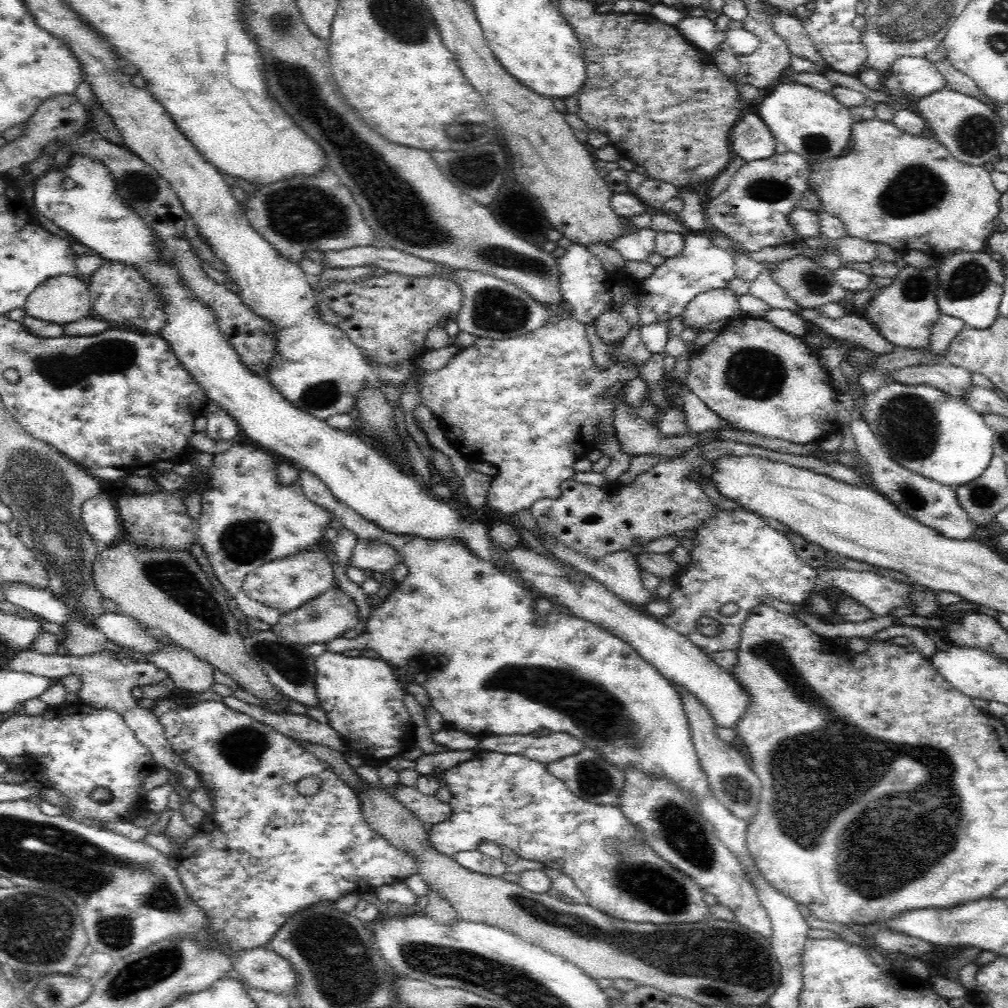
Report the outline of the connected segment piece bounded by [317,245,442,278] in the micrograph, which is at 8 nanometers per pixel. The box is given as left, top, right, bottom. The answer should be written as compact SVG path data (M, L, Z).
M360 246L348 247L347 249L322 252L322 260L318 264L324 269L331 268L355 268L355 266L377 266L389 272L397 272L404 276L438 276L442 270L429 260L421 259L419 256L407 252L382 246Z

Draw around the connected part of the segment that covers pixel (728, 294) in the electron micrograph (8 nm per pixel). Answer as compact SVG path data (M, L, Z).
M729 287L697 294L680 315L687 328L704 328L710 322L745 315L744 301Z

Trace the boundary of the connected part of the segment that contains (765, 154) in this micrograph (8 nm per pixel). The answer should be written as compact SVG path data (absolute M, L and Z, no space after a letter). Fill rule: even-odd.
M744 113L734 125L729 136L733 157L742 158L745 163L770 158L776 153L777 141L758 113Z

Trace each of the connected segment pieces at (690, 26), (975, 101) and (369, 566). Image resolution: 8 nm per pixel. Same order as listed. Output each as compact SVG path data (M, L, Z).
M686 16L677 25L680 34L706 54L725 46L725 32L718 30L713 16Z
M945 86L920 97L916 108L917 113L928 122L927 128L934 132L935 140L946 147L956 160L983 166L1000 154L998 146L1003 143L1002 121L991 107L979 98Z
M358 539L350 556L350 564L368 572L375 572L378 576L402 564L402 556L394 547L380 539Z

